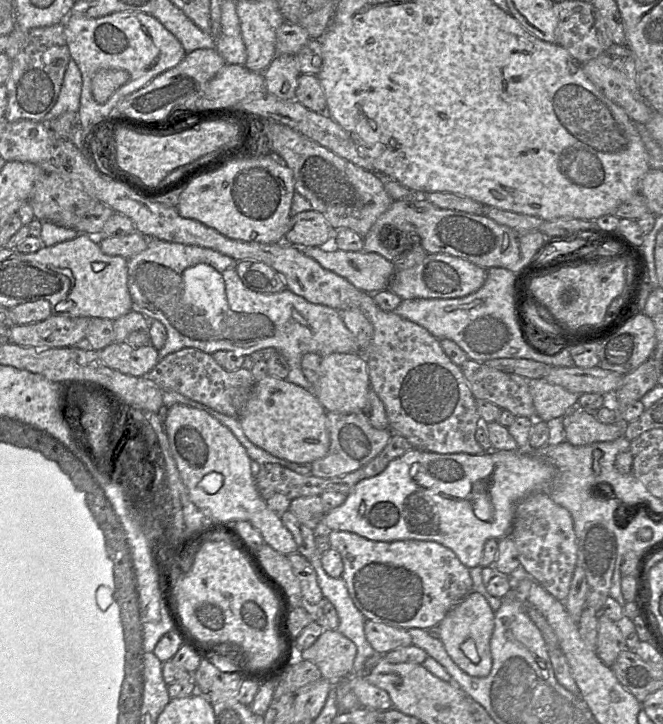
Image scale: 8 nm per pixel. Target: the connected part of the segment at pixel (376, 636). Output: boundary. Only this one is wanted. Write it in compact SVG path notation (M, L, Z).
M366 620L364 633L367 641L377 654L412 645L412 638L408 629L394 628L388 625Z

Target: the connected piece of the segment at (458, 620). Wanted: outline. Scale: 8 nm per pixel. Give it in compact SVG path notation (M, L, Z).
M471 592L463 601L453 607L437 625L440 640L452 661L465 673L474 677L486 677L492 669L490 639L494 630L495 612L485 597Z

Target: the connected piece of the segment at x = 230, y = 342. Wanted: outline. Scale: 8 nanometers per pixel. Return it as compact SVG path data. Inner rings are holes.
M149 239L147 248L127 261L127 285L132 311L142 313L150 321L160 321L167 331L166 342L158 350L159 360L184 348L195 348L210 355L217 351L232 351L245 358L242 368L251 371L254 362L248 356L265 348L275 348L289 364L286 380L311 390L301 369L305 354L315 353L324 357L332 353L360 353L354 336L345 326L338 310L310 303L288 289L273 294L254 292L238 276L238 261L213 249Z

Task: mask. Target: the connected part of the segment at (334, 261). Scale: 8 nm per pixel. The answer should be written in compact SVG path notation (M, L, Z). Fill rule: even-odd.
M319 247L302 248L301 251L324 269L334 272L357 289L371 295L387 289L395 274L394 265L376 253L363 250L327 252Z

